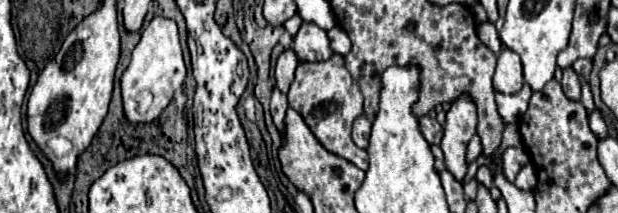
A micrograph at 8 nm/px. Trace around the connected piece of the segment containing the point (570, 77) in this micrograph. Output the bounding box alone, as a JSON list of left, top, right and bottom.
[562,68,580,100]

